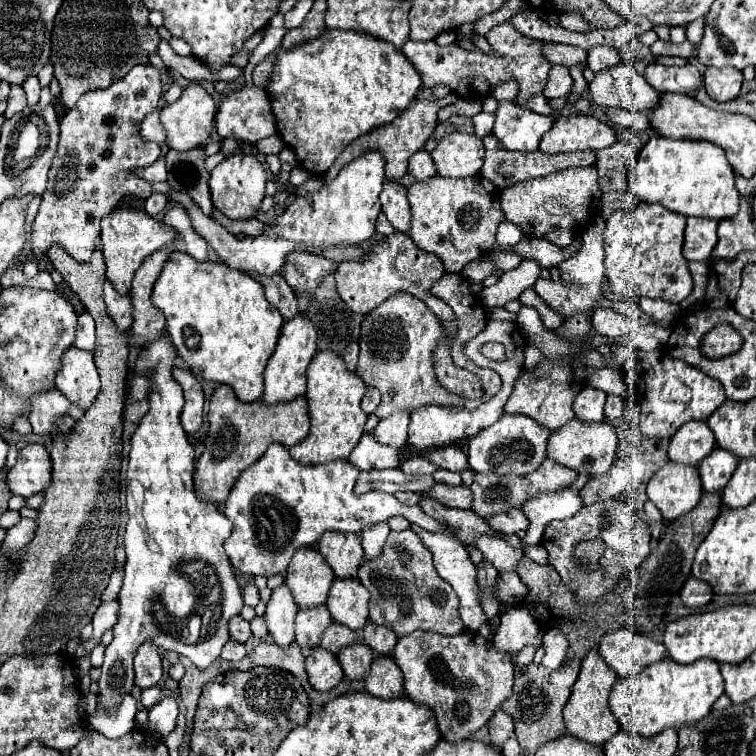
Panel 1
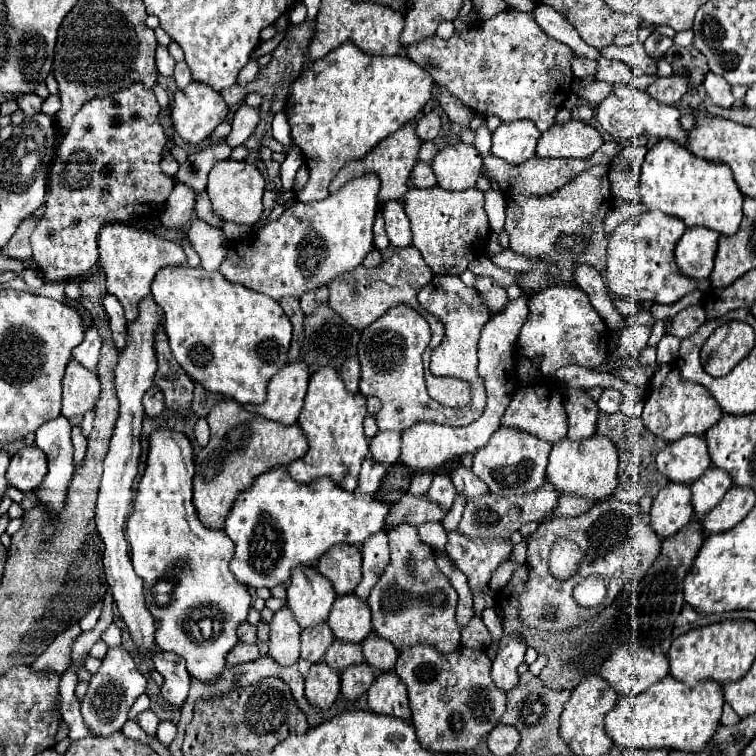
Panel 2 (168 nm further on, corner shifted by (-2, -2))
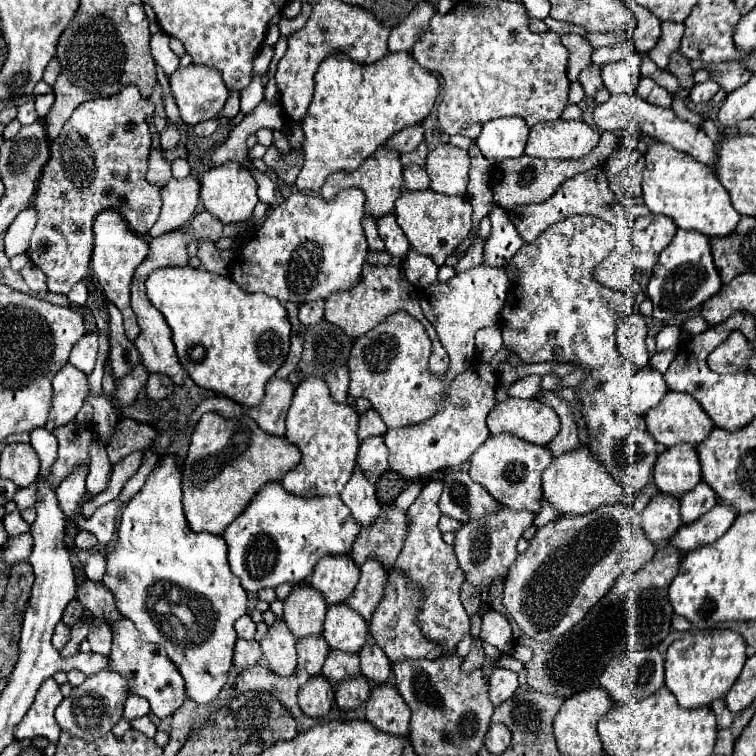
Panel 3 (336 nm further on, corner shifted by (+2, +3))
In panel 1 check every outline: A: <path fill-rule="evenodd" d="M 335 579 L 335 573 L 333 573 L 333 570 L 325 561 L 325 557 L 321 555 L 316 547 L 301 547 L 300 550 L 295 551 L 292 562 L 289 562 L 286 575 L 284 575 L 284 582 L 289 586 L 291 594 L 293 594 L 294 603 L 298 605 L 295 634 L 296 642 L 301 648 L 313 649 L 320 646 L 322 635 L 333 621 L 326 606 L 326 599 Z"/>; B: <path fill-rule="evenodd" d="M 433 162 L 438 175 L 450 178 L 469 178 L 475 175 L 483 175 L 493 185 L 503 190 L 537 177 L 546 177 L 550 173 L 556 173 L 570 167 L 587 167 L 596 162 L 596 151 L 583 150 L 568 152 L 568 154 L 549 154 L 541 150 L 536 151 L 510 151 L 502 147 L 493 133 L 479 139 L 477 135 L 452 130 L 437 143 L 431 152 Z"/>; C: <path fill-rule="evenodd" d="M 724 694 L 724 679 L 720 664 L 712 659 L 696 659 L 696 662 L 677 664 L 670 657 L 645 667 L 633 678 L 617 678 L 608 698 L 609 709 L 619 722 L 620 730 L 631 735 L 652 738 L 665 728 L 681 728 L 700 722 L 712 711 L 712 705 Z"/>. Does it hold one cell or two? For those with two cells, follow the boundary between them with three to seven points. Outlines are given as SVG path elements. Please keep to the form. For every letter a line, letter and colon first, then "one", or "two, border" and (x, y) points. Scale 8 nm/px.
A: two, border (325, 604), (311, 606), (298, 608)
B: two, border (482, 139), (484, 154), (483, 162), (479, 169), (480, 173)
C: one

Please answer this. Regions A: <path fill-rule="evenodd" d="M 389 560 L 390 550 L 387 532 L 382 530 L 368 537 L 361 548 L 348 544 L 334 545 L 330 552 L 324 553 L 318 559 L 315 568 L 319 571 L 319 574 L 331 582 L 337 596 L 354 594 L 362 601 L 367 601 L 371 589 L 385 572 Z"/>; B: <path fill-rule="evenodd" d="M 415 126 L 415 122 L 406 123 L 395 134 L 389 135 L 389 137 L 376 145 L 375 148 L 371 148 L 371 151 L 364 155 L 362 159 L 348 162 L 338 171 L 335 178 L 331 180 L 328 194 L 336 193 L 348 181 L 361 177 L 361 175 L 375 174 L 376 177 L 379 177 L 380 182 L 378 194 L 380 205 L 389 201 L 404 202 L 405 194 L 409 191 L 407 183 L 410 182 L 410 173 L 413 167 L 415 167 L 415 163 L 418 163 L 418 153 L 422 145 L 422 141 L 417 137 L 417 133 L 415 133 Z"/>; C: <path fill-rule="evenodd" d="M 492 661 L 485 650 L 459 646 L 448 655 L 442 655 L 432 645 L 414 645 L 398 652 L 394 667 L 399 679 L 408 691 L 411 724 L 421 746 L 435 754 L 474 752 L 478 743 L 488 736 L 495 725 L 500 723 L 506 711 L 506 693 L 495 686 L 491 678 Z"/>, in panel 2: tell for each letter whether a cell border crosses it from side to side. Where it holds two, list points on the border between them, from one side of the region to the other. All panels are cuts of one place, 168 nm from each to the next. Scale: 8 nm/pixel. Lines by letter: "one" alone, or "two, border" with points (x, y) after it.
A: two, border (360, 548), (361, 580), (354, 589), (354, 593)
B: one
C: one

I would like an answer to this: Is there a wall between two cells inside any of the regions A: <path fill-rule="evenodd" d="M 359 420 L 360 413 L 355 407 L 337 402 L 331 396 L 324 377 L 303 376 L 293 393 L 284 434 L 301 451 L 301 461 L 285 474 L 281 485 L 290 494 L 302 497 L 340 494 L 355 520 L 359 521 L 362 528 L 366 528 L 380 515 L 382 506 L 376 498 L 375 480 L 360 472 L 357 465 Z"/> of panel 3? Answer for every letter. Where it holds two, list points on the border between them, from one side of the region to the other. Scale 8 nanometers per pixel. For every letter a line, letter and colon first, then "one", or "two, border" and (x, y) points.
A: two, border (357, 466), (348, 480), (340, 493)

